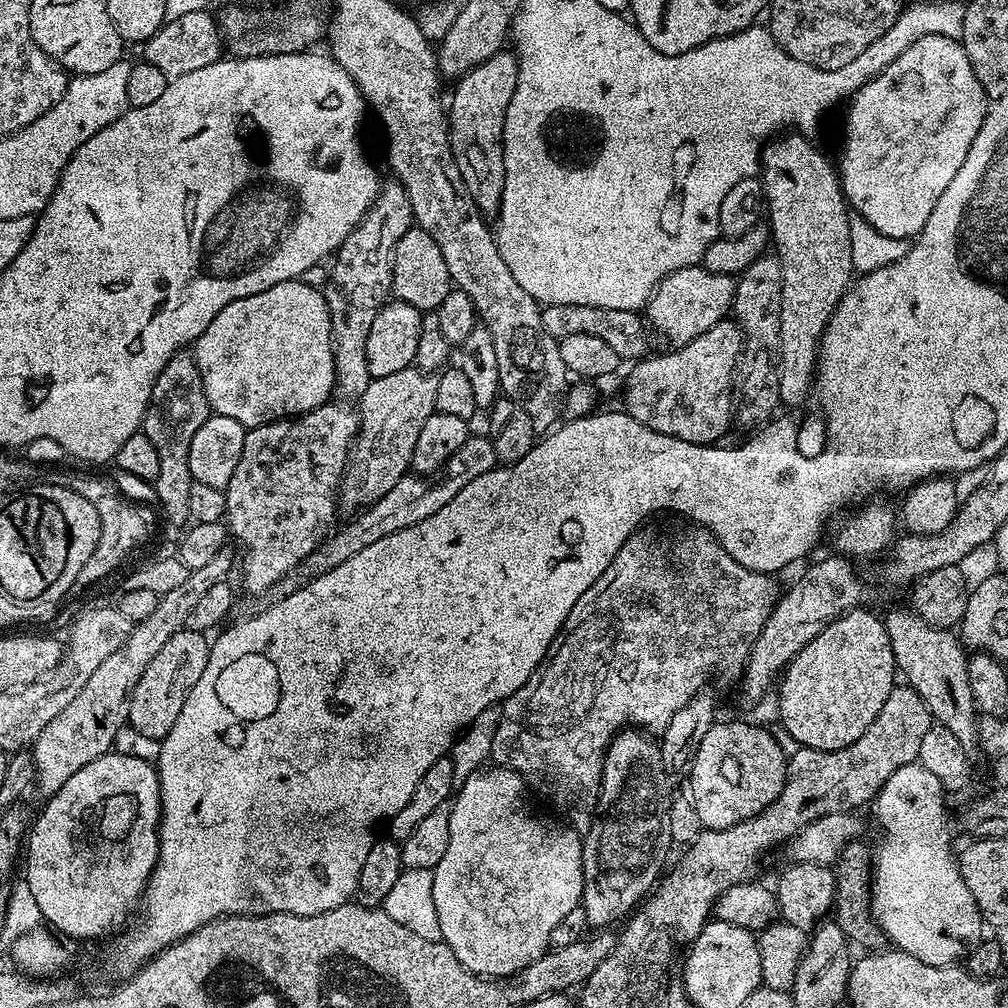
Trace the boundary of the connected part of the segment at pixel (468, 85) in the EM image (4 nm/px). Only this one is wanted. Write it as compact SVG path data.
M511 51L495 52L486 62L475 64L466 75L455 81L456 89L452 92L452 105L446 108L448 117L448 141L454 154L454 162L458 162L458 170L462 170L462 182L466 182L466 190L470 198L478 206L485 217L492 218L499 213L502 202L502 190L506 186L506 166L504 165L504 123L506 110L510 106L510 98L514 94L514 86L518 84L518 62Z

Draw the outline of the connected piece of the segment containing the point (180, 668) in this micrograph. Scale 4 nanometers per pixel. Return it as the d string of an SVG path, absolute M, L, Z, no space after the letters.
M181 630L170 638L170 642L166 642L166 646L162 646L162 650L158 650L158 654L154 654L150 666L146 666L142 678L138 678L129 698L127 723L134 730L158 741L170 734L170 726L174 726L186 703L186 694L194 690L194 682L198 682L198 678L202 678L202 670L206 670L209 647L210 640L205 633Z

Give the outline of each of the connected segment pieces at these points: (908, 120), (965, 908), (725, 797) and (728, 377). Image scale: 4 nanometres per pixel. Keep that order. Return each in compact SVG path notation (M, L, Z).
M930 34L926 38L918 38L918 42L914 42L914 46L906 50L906 54L898 54L898 58L894 58L894 62L890 62L890 66L886 66L884 72L866 81L855 96L851 97L847 105L849 106L848 121L844 124L844 149L840 152L840 164L838 160L838 175L840 187L851 211L861 216L866 222L870 222L870 226L874 226L878 234L886 234L890 238L912 240L926 226L934 206L938 206L938 198L942 198L946 186L950 186L954 174L958 174L958 166L966 162L966 154L970 154L970 146L974 146L974 138L978 138L978 130L982 130L982 122L988 113L989 103L990 97L982 90L974 74L974 66L970 66L970 58L959 39L946 38L942 34Z
M917 762L894 770L894 774L886 778L874 801L876 820L884 827L884 837L880 845L874 848L872 916L876 919L876 925L884 931L885 937L891 943L893 940L896 943L893 945L899 951L930 966L963 961L980 943L985 935L983 932L986 932L978 906L972 902L970 886L964 883L964 875L960 873L957 853L952 853L952 824L948 821L944 797L946 791L939 778Z
M740 720L720 723L713 723L706 738L702 738L690 769L690 799L705 829L738 826L740 822L759 816L778 794L782 794L788 781L789 757L784 755L780 744L774 742L767 727L743 724Z
M735 319L719 320L706 334L698 334L688 344L673 347L665 356L649 354L633 363L624 384L623 411L634 417L642 426L650 426L658 434L670 434L691 444L715 445L724 436L724 431L734 424L734 393L732 378L742 347L742 333Z

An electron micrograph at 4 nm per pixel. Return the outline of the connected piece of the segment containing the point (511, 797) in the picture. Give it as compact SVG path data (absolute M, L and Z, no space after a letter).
M488 766L479 772L475 772L464 783L459 785L450 807L450 843L446 846L446 854L442 854L442 862L432 869L434 874L434 910L438 910L438 922L442 926L442 941L466 966L466 970L475 972L476 975L485 978L512 978L524 971L526 966L540 960L544 953L549 951L552 942L552 931L570 910L581 907L584 898L584 867L582 866L582 854L584 842L581 833L575 832L567 823L556 820L544 820L540 812L527 800L530 796L529 785L525 784L521 776L512 768L503 766Z

